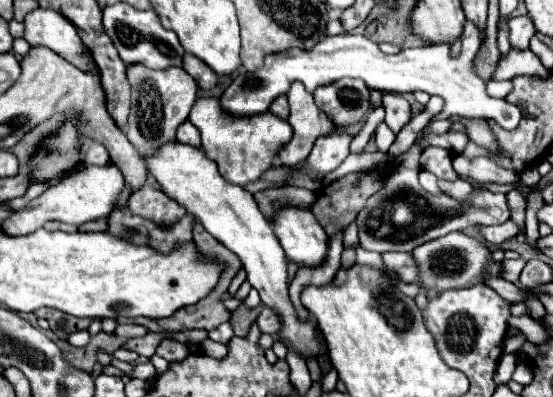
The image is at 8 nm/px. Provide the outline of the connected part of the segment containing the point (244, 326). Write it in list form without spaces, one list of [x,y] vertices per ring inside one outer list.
[[[241,304],[241,306],[233,312],[231,324],[233,324],[233,330],[235,330],[237,336],[249,334],[249,330],[251,330],[251,326],[253,326],[253,322],[255,322],[255,318],[257,318],[257,314],[259,314],[261,308],[263,308],[263,304],[257,306],[257,308],[253,308],[253,310],[249,310],[249,308],[245,308],[245,304]]]

